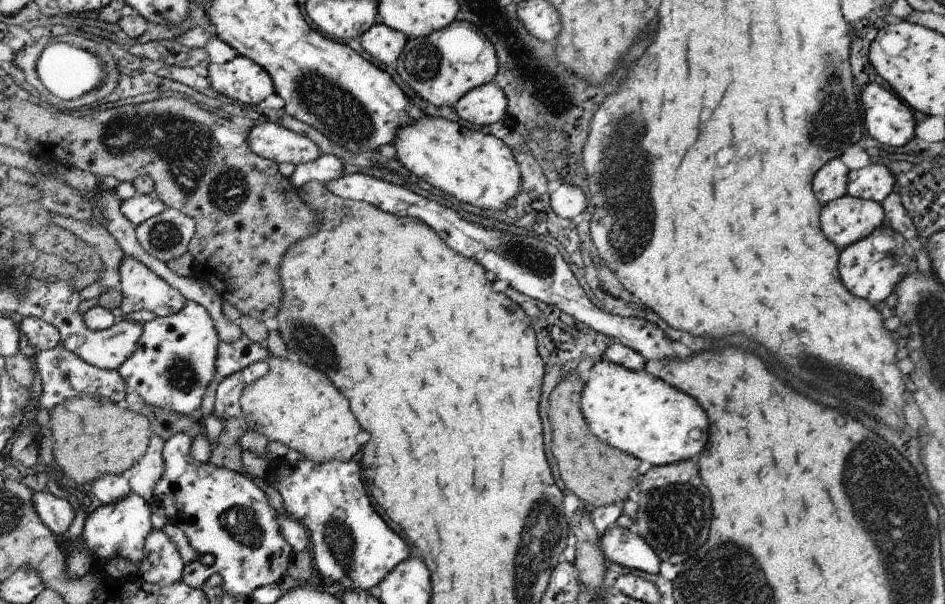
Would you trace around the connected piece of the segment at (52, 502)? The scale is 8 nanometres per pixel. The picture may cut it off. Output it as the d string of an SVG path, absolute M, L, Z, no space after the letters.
M51 490L35 492L36 508L40 516L58 536L68 534L77 515L76 507L68 500Z

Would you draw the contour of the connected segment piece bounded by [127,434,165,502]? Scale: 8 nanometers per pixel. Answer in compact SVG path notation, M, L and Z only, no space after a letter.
M153 434L147 453L143 454L141 459L136 461L127 472L131 490L149 502L153 501L152 489L164 472L164 443L159 436Z

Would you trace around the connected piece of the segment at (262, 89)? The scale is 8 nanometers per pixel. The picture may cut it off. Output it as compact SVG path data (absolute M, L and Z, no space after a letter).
M238 54L224 64L211 62L207 77L220 94L247 106L258 104L275 92L274 80L268 71L252 59Z

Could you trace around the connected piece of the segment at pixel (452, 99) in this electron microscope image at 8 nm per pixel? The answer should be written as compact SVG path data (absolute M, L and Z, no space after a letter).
M426 37L408 40L406 48L396 62L396 72L418 96L428 100L434 106L454 107L460 98L477 86L487 85L499 72L499 58L496 58L498 52L488 38L484 40L482 54L474 62L456 62L456 64L446 62L444 56L438 52L438 48L434 48L424 40Z

